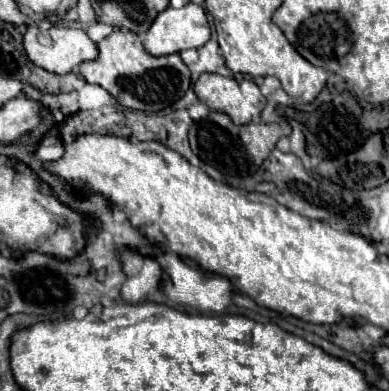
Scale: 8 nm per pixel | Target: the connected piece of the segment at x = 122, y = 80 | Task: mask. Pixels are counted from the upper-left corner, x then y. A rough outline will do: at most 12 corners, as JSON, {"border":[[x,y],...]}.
{"border":[[115,28],[79,64],[125,108],[159,112],[183,98],[179,54],[151,56]]}

